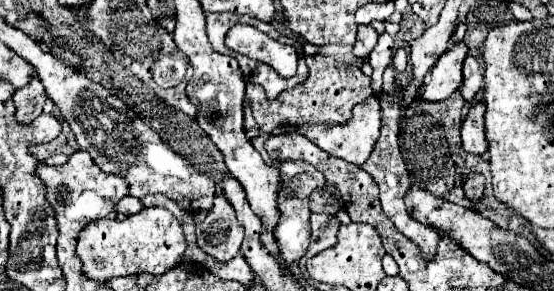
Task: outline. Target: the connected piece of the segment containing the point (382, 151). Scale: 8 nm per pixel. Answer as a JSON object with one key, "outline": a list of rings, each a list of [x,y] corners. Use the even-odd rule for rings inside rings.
{"outline":[[[383,93],[377,95],[379,103],[381,103],[381,117],[383,117],[383,125],[381,125],[381,135],[375,143],[375,151],[371,153],[371,159],[367,159],[367,163],[363,165],[363,169],[375,179],[375,183],[381,189],[381,207],[383,213],[393,221],[393,225],[407,237],[411,239],[417,247],[423,259],[433,259],[437,255],[437,245],[439,245],[439,233],[431,231],[431,227],[423,227],[423,223],[415,223],[415,219],[411,219],[407,215],[407,207],[403,203],[403,195],[407,191],[407,187],[411,187],[409,181],[409,173],[407,167],[401,159],[401,149],[399,149],[399,119],[401,119],[401,111],[399,107],[395,107],[395,103],[387,103],[387,99],[383,99]]]}

